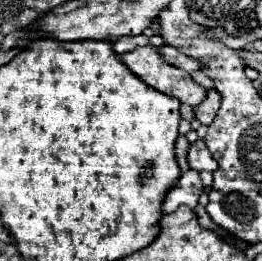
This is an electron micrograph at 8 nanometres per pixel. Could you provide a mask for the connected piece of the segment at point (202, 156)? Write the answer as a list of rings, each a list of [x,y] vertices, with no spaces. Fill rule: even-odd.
[[[201,139],[189,147],[187,161],[189,161],[189,167],[195,171],[215,171],[217,169],[217,161],[209,155],[209,151]]]

